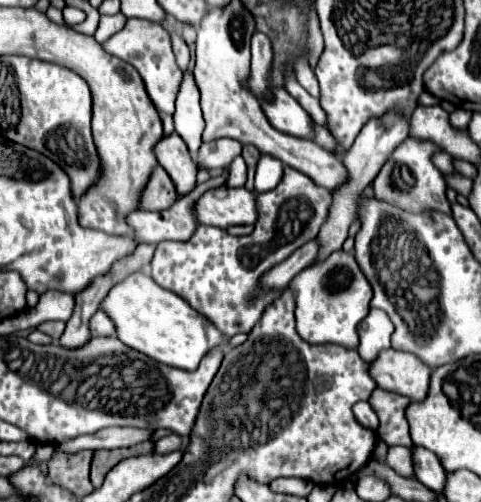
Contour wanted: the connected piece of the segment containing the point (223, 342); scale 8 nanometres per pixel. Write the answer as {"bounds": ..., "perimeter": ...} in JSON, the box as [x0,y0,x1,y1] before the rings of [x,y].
{"bounds":[101,271,229,371],"perimeter":[[[135,271],[121,283],[113,285],[101,301],[101,311],[105,311],[107,317],[115,323],[117,339],[121,339],[125,345],[145,353],[159,363],[185,371],[197,369],[199,361],[209,349],[217,345],[227,347],[229,343],[227,337],[223,337],[223,333],[211,325],[211,321],[195,313],[179,295],[159,287],[143,271]]]}

